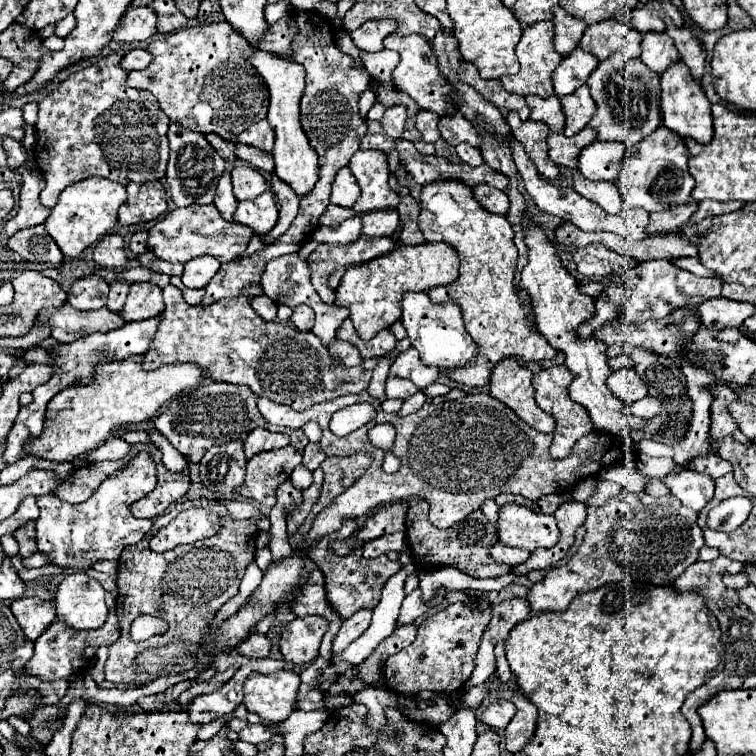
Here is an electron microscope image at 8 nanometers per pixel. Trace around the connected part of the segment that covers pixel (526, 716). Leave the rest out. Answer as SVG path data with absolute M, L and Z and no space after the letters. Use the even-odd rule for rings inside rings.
M514 680L510 682L510 688L514 690L512 702L516 704L516 716L506 726L504 734L506 734L508 752L518 752L532 738L532 734L536 730L538 713L537 709L528 702L528 698L518 692L518 684Z

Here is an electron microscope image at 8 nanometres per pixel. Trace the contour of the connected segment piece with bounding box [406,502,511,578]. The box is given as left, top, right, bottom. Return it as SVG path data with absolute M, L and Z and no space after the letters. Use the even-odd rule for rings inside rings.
M418 502L408 510L406 534L410 542L412 560L416 566L422 566L424 570L440 568L440 566L456 566L474 578L498 577L508 574L511 570L508 565L490 560L490 548L498 542L498 534L496 534L496 528L488 522L488 518L480 510L472 512L466 520L458 522L456 526L448 530L440 530L430 524L426 504Z

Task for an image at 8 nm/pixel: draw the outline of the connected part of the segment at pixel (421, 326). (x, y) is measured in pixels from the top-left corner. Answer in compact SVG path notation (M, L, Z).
M408 292L402 298L402 324L412 346L420 352L420 360L428 366L464 366L476 358L476 344L464 328L462 310L452 302L434 304L426 292Z

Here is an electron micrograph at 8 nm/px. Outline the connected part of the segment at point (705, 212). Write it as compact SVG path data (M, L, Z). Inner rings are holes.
M706 199L700 202L696 214L692 214L690 222L700 222L708 216L714 216L714 214L726 214L726 212L732 212L732 210L738 210L742 206L742 202L718 202L715 200Z

